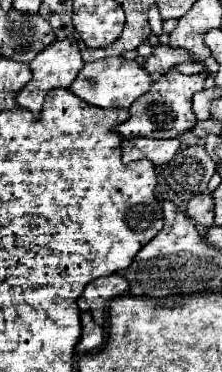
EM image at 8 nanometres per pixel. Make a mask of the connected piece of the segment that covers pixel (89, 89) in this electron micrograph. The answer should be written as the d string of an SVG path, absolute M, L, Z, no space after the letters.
M121 55L85 63L83 69L79 71L79 77L69 87L69 91L75 93L77 97L81 97L83 101L87 101L95 107L103 107L103 109L113 109L113 107L127 109L139 95L147 93L149 89L151 89L151 75L147 73L147 69L143 69L135 59L129 61Z

